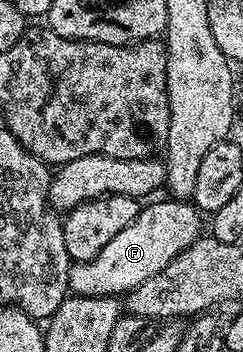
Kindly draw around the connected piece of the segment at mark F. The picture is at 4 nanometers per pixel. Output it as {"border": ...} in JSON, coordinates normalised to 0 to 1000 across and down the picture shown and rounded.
{"border":[[[675,563],[675,577],[621,577],[564,605],[564,616],[399,730],[362,747],[296,744],[276,810],[292,838],[469,838],[519,841],[580,798],[613,798],[630,776],[663,776],[712,730],[778,707],[819,676],[823,602],[782,574]]]}

